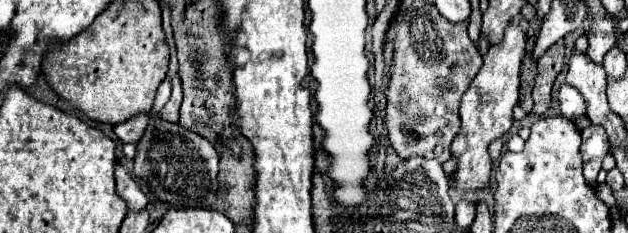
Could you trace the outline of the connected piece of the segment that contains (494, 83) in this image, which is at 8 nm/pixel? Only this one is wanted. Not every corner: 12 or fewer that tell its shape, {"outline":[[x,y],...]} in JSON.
{"outline":[[509,23],[463,93],[451,145],[459,191],[489,185],[487,147],[513,123],[521,25]]}

